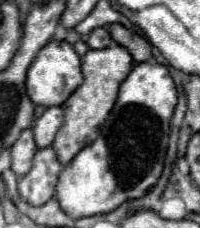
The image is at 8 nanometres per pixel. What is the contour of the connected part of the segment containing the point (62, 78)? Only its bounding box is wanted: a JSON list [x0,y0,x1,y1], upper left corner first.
[26,41,82,107]

